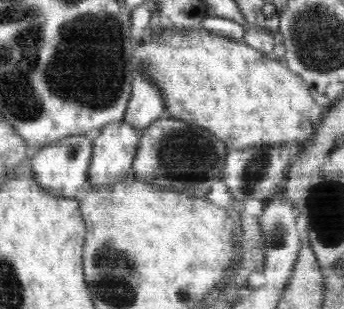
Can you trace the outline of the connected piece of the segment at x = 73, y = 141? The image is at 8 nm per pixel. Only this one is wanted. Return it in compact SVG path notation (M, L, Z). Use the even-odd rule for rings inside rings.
M71 135L38 147L29 159L30 169L35 175L34 180L51 195L74 198L75 194L87 185L92 151L92 140L86 135Z

